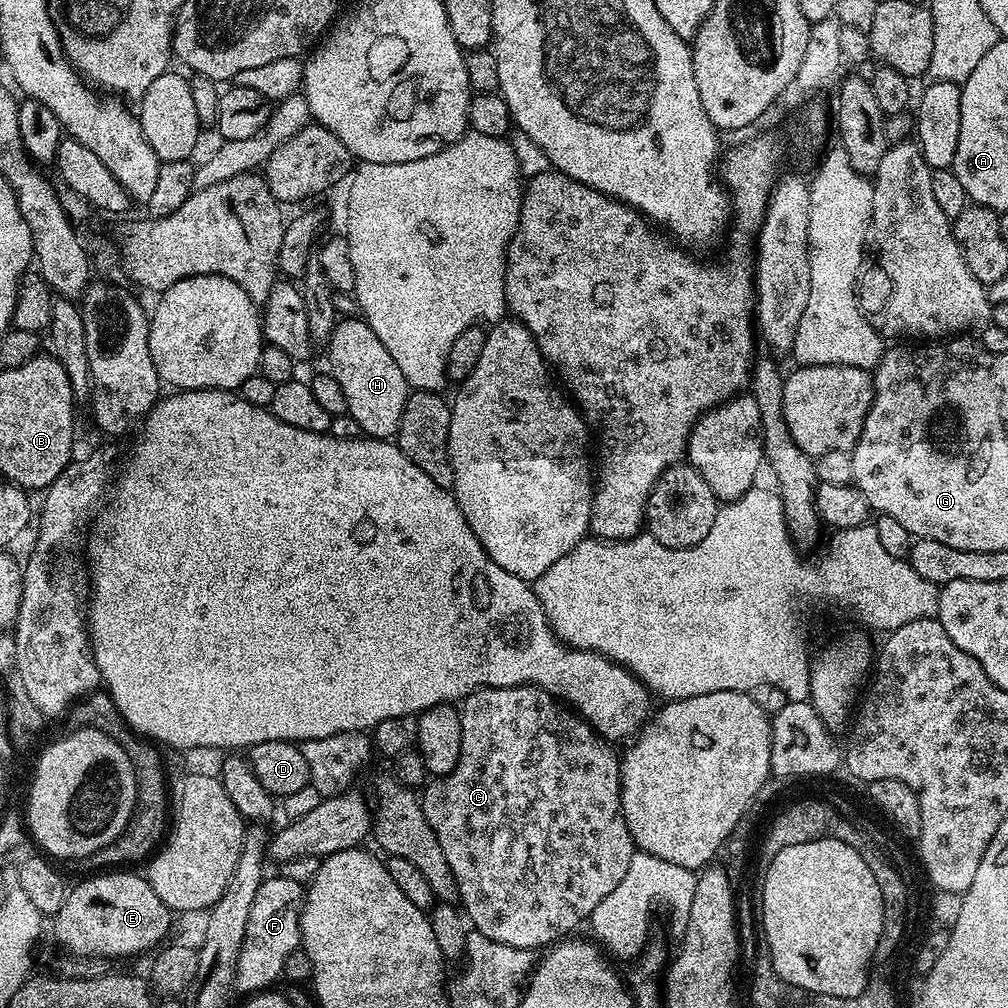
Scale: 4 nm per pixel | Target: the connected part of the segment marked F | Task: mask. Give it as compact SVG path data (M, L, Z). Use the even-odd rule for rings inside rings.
M283 874L269 875L254 894L254 906L250 906L250 922L236 963L235 991L259 994L271 989L277 979L283 977L286 958L300 948L300 909L304 907L306 888L303 883Z

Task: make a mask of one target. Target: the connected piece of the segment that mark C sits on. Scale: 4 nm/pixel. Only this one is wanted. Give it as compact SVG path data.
M536 685L482 688L465 697L460 709L463 732L458 764L450 774L435 777L425 785L421 795L423 813L426 814L426 820L434 830L435 837L438 838L450 870L454 872L457 899L471 927L502 945L530 950L549 947L558 939L573 933L570 931L589 919L596 905L620 883L636 851L629 827L626 826L620 810L619 755L580 716Z

